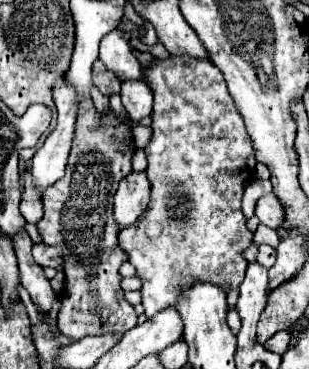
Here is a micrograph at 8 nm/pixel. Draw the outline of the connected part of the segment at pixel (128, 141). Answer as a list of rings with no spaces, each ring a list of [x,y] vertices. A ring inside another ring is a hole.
[[[89,101],[89,105],[85,105],[85,109],[81,109],[81,111],[83,111],[83,113],[81,113],[81,117],[79,117],[79,119],[77,119],[77,127],[75,127],[75,135],[73,135],[73,145],[71,145],[71,153],[69,153],[69,163],[67,163],[67,169],[65,169],[65,175],[63,175],[63,177],[61,177],[61,179],[59,179],[59,181],[55,181],[55,183],[53,183],[53,185],[51,185],[51,187],[49,187],[49,189],[47,189],[47,193],[45,193],[45,195],[43,195],[43,209],[45,209],[45,215],[43,215],[43,219],[41,219],[41,221],[39,221],[39,225],[37,225],[37,229],[39,229],[39,233],[41,233],[41,237],[43,237],[43,243],[45,243],[45,245],[53,245],[53,247],[57,247],[57,249],[61,249],[61,251],[63,251],[63,273],[65,273],[65,287],[63,287],[63,293],[61,293],[61,311],[59,311],[59,331],[61,331],[61,333],[63,333],[63,335],[67,335],[67,337],[69,337],[69,339],[81,339],[81,333],[87,333],[87,335],[103,335],[103,333],[119,333],[119,331],[129,331],[129,329],[131,329],[131,327],[135,327],[135,325],[137,325],[137,313],[135,313],[135,309],[133,309],[133,307],[131,307],[131,305],[129,305],[129,303],[127,303],[127,301],[125,301],[125,297],[123,297],[123,289],[121,289],[121,287],[119,287],[119,281],[121,281],[121,275],[119,275],[119,265],[121,265],[121,263],[123,263],[123,261],[125,261],[125,259],[127,259],[127,257],[125,257],[125,253],[123,253],[123,251],[121,251],[121,249],[119,249],[119,245],[117,245],[117,233],[119,233],[119,229],[117,229],[117,223],[115,223],[115,221],[113,221],[113,217],[111,217],[111,215],[113,215],[113,189],[117,189],[117,181],[119,181],[119,179],[121,179],[121,177],[125,177],[125,175],[129,175],[129,173],[131,173],[131,157],[133,157],[133,151],[135,151],[135,145],[133,145],[133,135],[131,135],[131,129],[129,129],[129,127],[127,127],[127,125],[123,125],[123,123],[121,123],[121,121],[119,121],[119,119],[117,119],[117,117],[113,117],[113,113],[111,113],[111,111],[109,111],[109,113],[103,113],[103,115],[99,115],[99,113],[97,113],[97,111],[95,111],[95,107],[93,107],[93,103],[91,103],[91,101]],[[97,303],[99,303],[99,305],[115,305],[115,311],[111,311],[111,313],[109,313],[109,317],[103,317],[103,315],[101,315],[101,313],[99,313],[99,311],[97,311]]]

